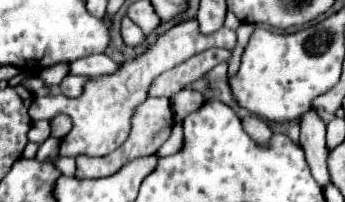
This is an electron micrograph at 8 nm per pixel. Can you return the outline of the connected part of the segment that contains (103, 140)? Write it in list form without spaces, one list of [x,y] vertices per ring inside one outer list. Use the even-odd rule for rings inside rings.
[[[187,19],[177,23],[175,27],[167,29],[165,33],[157,35],[155,43],[151,43],[145,53],[127,59],[117,67],[117,71],[101,77],[93,77],[87,81],[83,87],[81,97],[65,97],[61,93],[55,93],[51,97],[37,97],[28,113],[33,121],[51,121],[57,113],[65,113],[73,121],[73,129],[61,139],[61,149],[59,153],[65,157],[77,157],[81,153],[87,153],[91,157],[101,157],[117,149],[129,135],[129,121],[135,111],[135,107],[147,99],[147,89],[151,81],[161,75],[163,71],[169,71],[171,67],[187,61],[189,57],[211,49],[211,47],[223,47],[223,49],[233,49],[235,47],[235,31],[223,27],[211,35],[201,33],[197,19]]]

